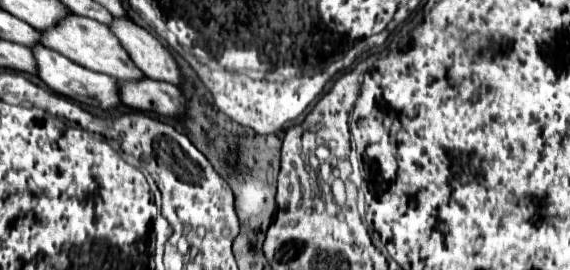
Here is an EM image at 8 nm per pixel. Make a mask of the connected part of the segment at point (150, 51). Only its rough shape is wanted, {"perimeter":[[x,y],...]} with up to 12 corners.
{"perimeter":[[129,18],[107,26],[145,76],[179,84],[173,56]]}

